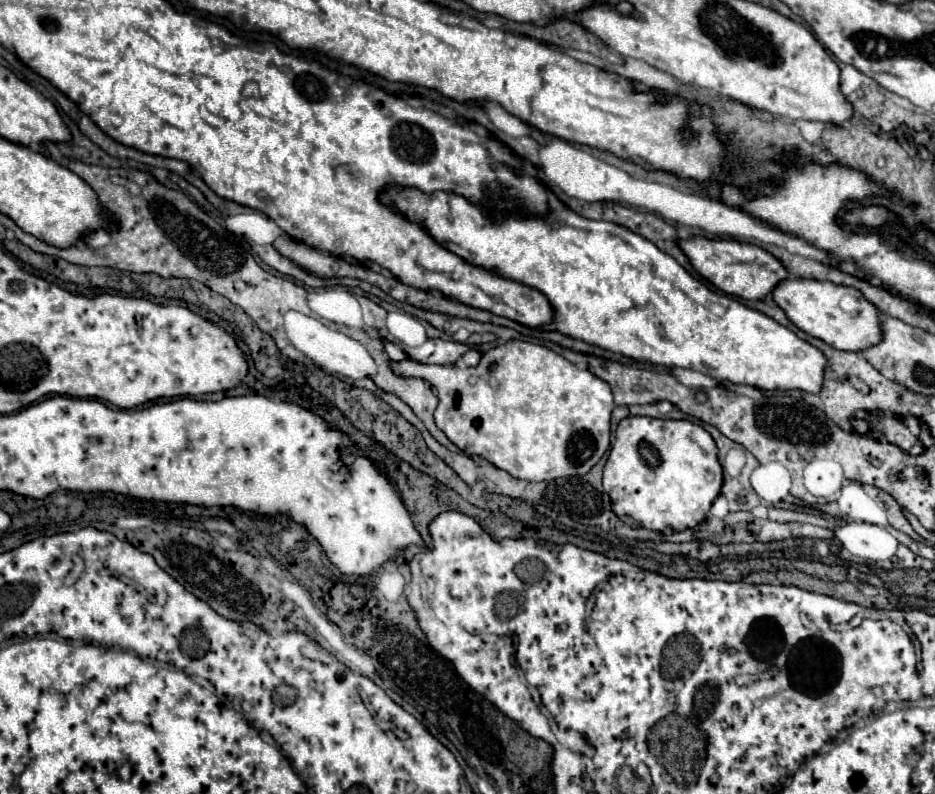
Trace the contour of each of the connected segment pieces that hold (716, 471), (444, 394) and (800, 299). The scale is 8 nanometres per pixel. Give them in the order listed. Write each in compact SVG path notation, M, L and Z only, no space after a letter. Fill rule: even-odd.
M648 416L624 418L616 428L616 440L604 466L604 490L610 494L614 514L628 526L648 530L670 528L682 532L706 520L712 502L722 488L722 466L712 436L690 420L658 420Z
M510 340L486 352L476 368L462 364L432 366L408 358L392 362L392 370L400 376L428 380L438 396L438 408L434 412L436 426L448 440L468 456L482 456L514 478L544 482L562 476L584 476L610 448L610 414L614 408L610 386L544 346Z
M784 278L784 282L772 290L772 298L802 332L838 350L860 352L880 342L880 312L856 288L806 278Z

